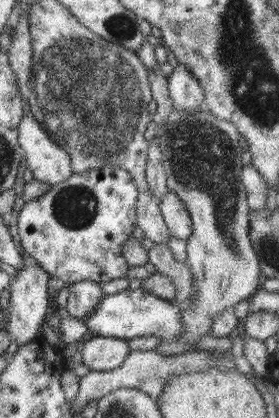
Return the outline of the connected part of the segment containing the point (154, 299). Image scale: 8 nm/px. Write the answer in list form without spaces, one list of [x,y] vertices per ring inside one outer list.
[[[131,289],[115,294],[103,295],[99,305],[83,319],[87,326],[88,336],[98,335],[129,339],[137,336],[157,336],[164,342],[175,341],[181,337],[183,324],[181,324],[180,309],[176,304],[167,302],[145,289]]]

